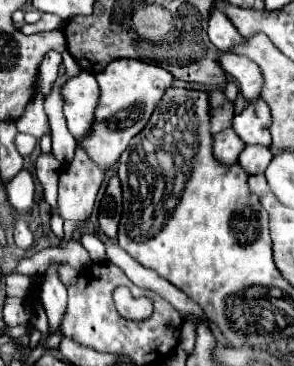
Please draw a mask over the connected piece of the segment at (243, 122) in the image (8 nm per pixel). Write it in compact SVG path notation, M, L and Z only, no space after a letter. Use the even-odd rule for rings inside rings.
M259 97L251 101L239 115L233 119L233 129L247 145L271 145L271 113L267 103Z

